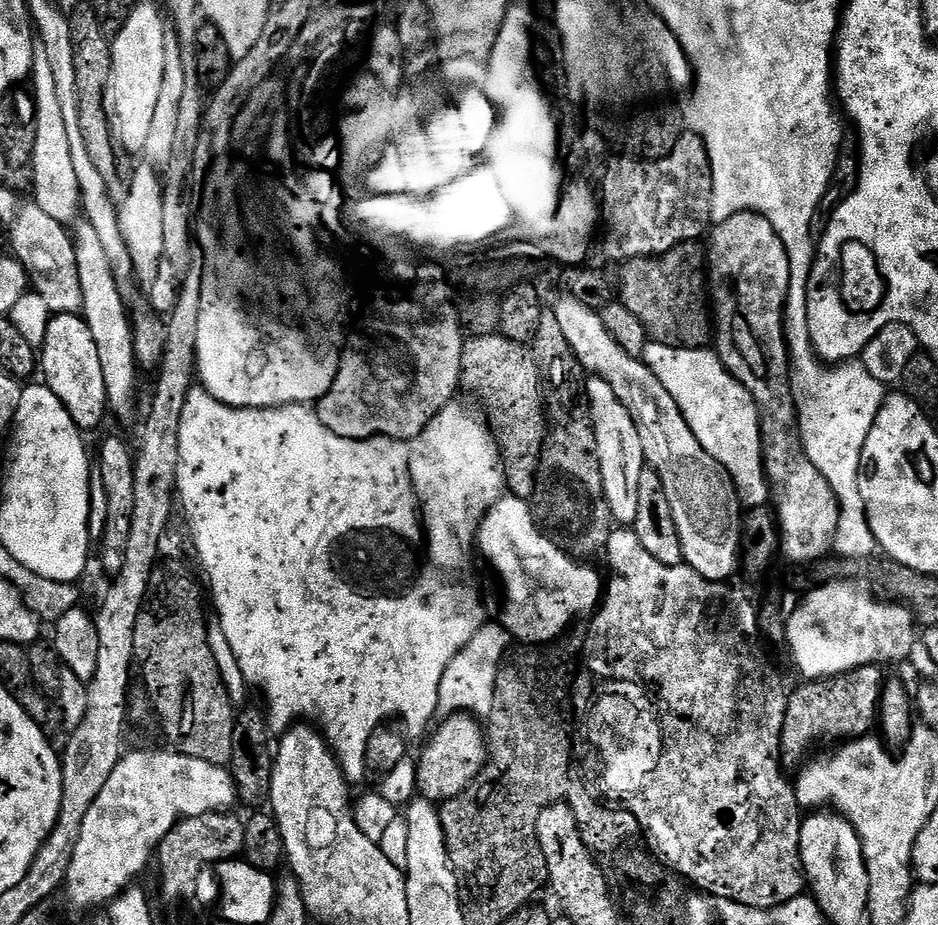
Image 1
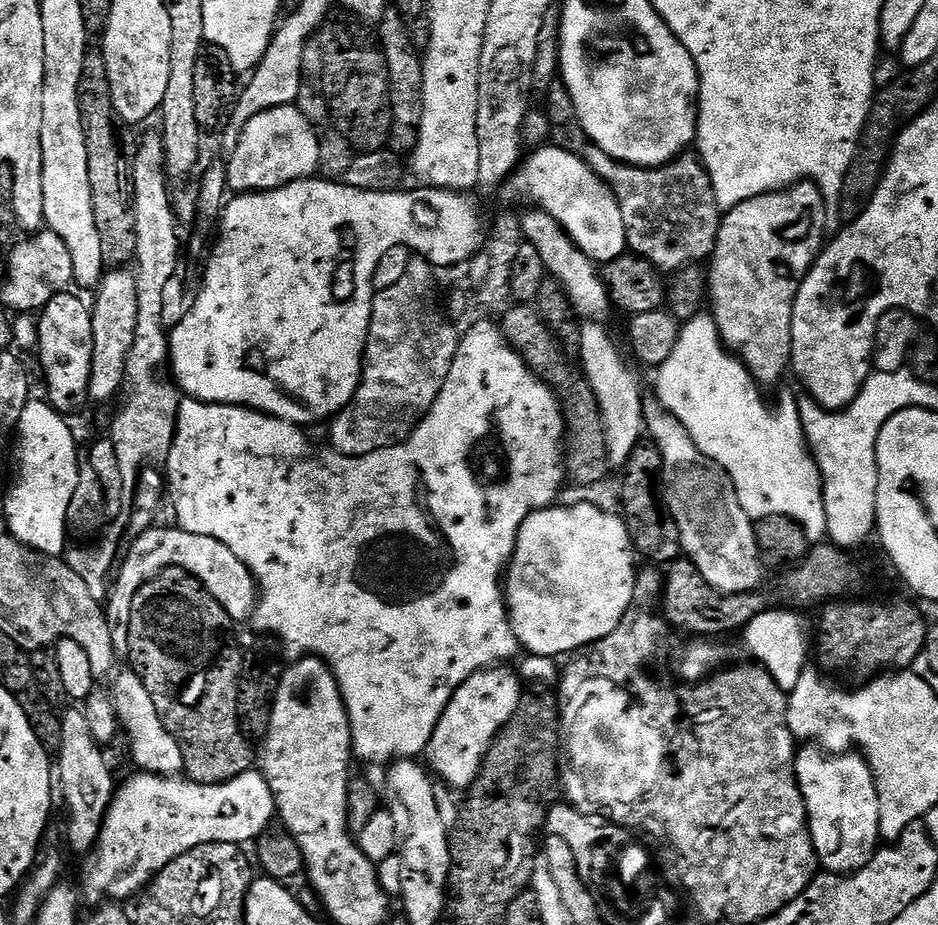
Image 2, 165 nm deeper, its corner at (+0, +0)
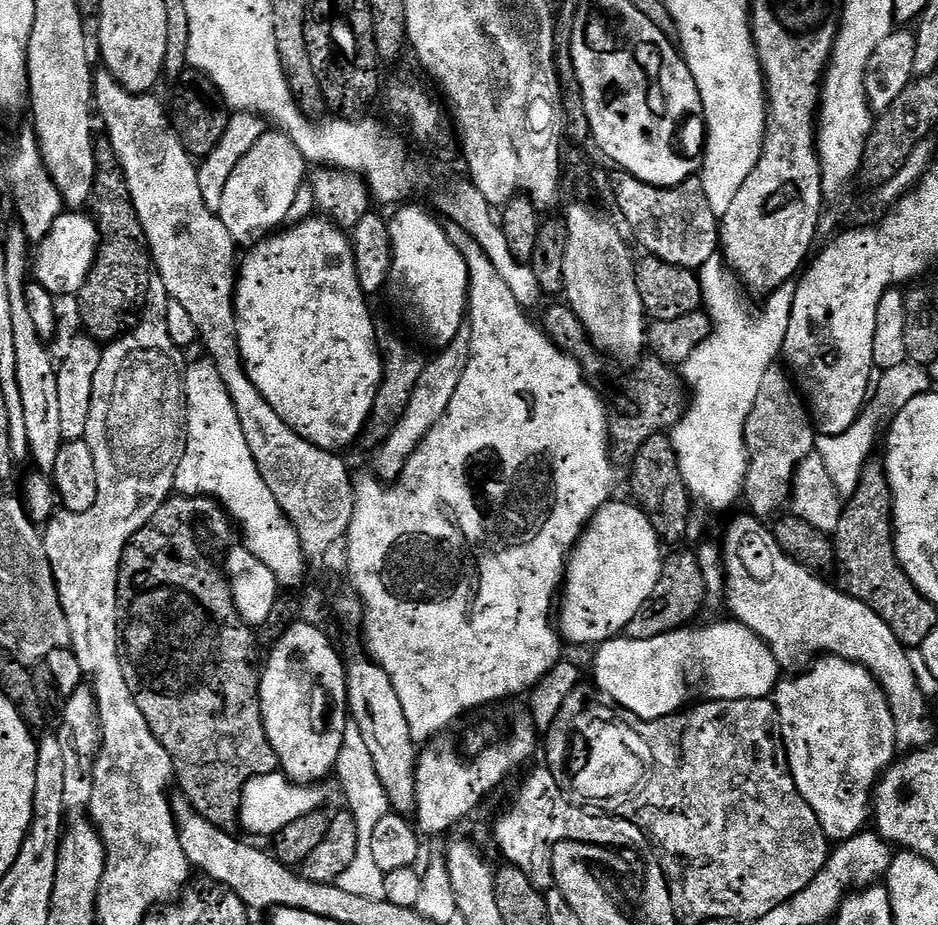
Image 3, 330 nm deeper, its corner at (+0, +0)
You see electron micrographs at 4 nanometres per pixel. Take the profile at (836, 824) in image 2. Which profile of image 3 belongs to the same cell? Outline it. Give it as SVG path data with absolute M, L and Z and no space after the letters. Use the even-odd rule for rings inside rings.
M823 655L807 670L801 671L791 678L781 679L780 683L776 685L774 703L778 710L780 732L784 735L784 748L788 752L788 765L792 771L792 777L798 786L798 790L802 794L802 798L814 810L814 814L818 818L822 830L828 835L829 841L839 842L842 840L849 840L851 836L857 836L860 832L865 831L867 824L864 823L866 823L867 820L869 823L870 820L870 805L874 800L874 789L880 777L884 775L886 769L898 756L894 714L890 710L890 702L886 698L886 694L880 689L880 683L877 682L860 664L844 660L840 656Z

